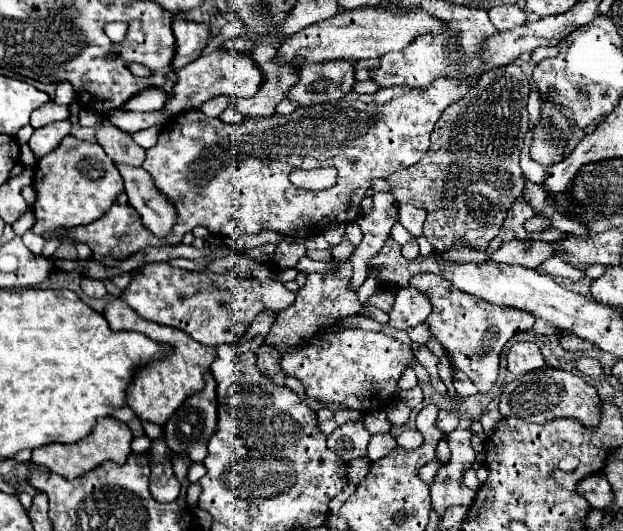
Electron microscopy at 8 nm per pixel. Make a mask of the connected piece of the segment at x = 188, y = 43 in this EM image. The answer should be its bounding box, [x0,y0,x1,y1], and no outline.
[173,20,211,70]

